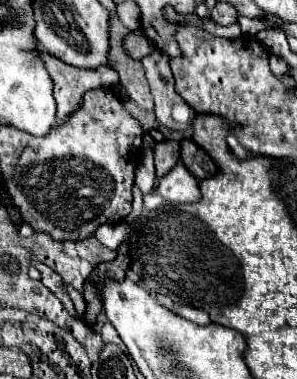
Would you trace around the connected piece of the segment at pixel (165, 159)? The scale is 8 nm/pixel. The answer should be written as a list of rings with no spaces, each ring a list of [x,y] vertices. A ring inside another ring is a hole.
[[[163,140],[155,144],[155,168],[157,168],[157,178],[165,176],[181,158],[179,142],[177,140]]]

